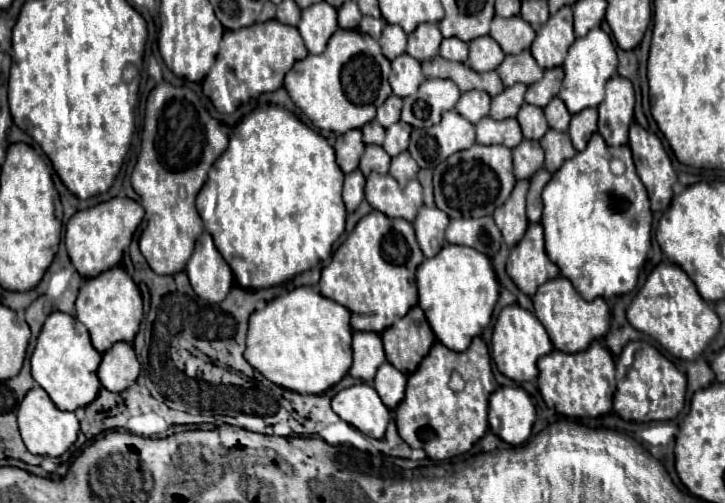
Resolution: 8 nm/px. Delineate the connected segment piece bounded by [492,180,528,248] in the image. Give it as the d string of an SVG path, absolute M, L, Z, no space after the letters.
M526 180L516 182L510 198L502 206L498 206L498 210L494 210L492 214L508 248L516 246L528 228L528 218L526 218L526 208L524 208L526 192L528 192L528 182Z

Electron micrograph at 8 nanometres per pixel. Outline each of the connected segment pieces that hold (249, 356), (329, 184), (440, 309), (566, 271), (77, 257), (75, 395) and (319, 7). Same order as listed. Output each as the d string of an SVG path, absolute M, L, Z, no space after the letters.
M300 286L280 298L274 298L266 304L264 310L258 310L250 316L244 358L264 378L282 388L288 388L298 394L322 394L334 384L338 384L352 366L352 334L350 312L344 306L338 306L338 302L334 300L322 298L322 294L314 292L308 286Z
M262 106L262 108L254 110L246 120L239 122L238 126L234 126L226 152L212 166L212 170L208 174L208 182L202 186L202 190L196 198L196 208L204 220L205 230L212 234L216 248L226 258L228 266L232 268L238 286L242 286L246 290L262 290L262 288L284 284L286 280L294 278L296 274L312 270L314 266L318 266L322 260L326 260L332 254L334 242L344 232L344 222L346 222L347 216L344 202L342 202L342 182L344 182L344 174L342 174L342 170L338 170L338 164L334 158L334 148L316 130L312 130L300 118L286 112L286 108L282 108L282 106Z
M446 244L438 256L430 260L426 258L422 266L418 266L416 280L420 308L424 310L436 340L454 352L466 350L472 338L480 336L480 332L488 326L500 294L500 285L496 282L490 260L468 246Z
M596 132L586 150L566 160L542 192L546 254L582 298L614 298L634 290L652 240L652 212L628 146L606 146Z
M112 198L94 208L76 212L66 226L64 244L78 274L82 278L96 278L102 272L118 266L142 218L144 218L142 206L130 198Z
M52 312L42 326L36 350L32 354L32 378L46 390L60 410L74 412L76 408L88 406L98 396L100 380L96 372L100 362L102 354L94 350L88 330L70 314Z
M318 2L302 10L302 20L298 24L298 30L304 38L308 52L320 54L326 48L330 36L338 30L336 8L332 8L328 2Z

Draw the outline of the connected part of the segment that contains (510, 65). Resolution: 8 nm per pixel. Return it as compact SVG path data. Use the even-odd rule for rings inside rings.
M524 50L522 54L508 54L496 72L502 78L504 86L514 86L518 82L530 86L544 74L544 70L534 62L530 50Z

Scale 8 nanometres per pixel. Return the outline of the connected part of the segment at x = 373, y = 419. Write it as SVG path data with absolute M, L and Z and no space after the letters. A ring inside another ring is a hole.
M356 384L332 398L332 410L362 434L382 438L390 422L390 410L370 384Z

